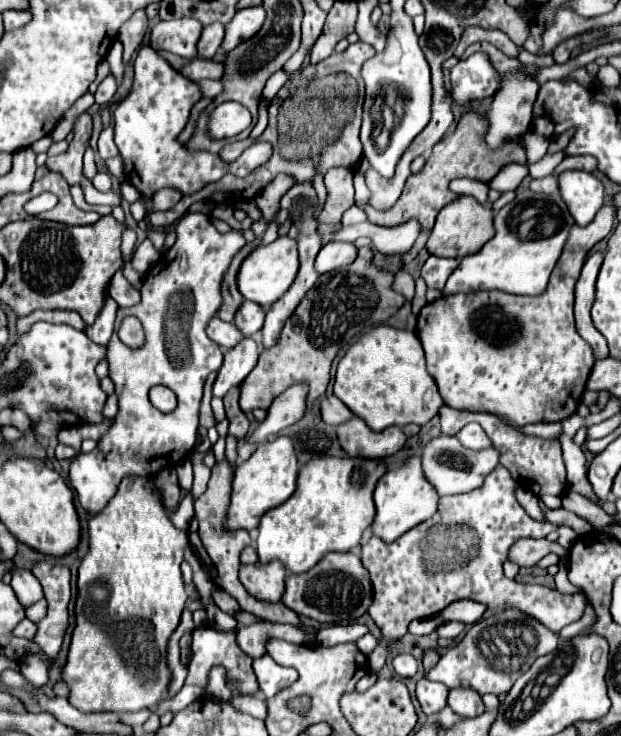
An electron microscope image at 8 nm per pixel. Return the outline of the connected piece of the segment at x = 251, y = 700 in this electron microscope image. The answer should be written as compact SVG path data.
M256 694L256 696L244 696L244 698L234 698L234 706L236 708L240 708L242 712L246 712L246 714L252 714L254 718L260 718L260 720L266 720L266 716L268 716L268 708L266 708L266 702L264 702L264 698L260 696L260 694Z

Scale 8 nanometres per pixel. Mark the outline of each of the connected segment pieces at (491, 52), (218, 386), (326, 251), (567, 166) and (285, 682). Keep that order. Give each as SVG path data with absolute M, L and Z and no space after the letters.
M478 42L478 44L468 46L468 50L466 50L460 58L468 58L470 54L474 54L474 52L482 52L482 50L490 56L490 60L492 60L492 64L496 66L496 70L500 72L500 76L504 76L504 74L508 74L508 72L512 72L512 70L516 70L516 68L522 66L516 58L508 58L504 52L500 52L498 48L490 46L490 42Z
M244 338L238 346L234 346L232 350L228 350L224 354L224 364L218 372L218 378L214 382L212 394L216 398L224 398L224 394L230 388L236 388L242 384L242 380L254 370L254 366L258 364L258 344L252 338Z
M328 242L320 248L316 256L316 270L320 274L326 274L336 268L348 266L356 260L356 252L356 246L350 242Z
M566 156L554 170L554 176L566 172L566 170L586 170L594 172L596 170L596 158L592 156Z
M268 654L258 658L252 668L258 678L258 686L266 698L274 698L280 690L292 686L298 678L298 672L294 668L284 668L276 664Z

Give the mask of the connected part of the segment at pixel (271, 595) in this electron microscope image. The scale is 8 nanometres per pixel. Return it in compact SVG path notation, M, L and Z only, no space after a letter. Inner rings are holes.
M280 562L270 564L254 564L240 568L240 582L258 600L276 604L284 596L284 580L286 568Z

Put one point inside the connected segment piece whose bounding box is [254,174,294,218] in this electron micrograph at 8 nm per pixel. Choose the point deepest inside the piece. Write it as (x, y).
(267, 200)

